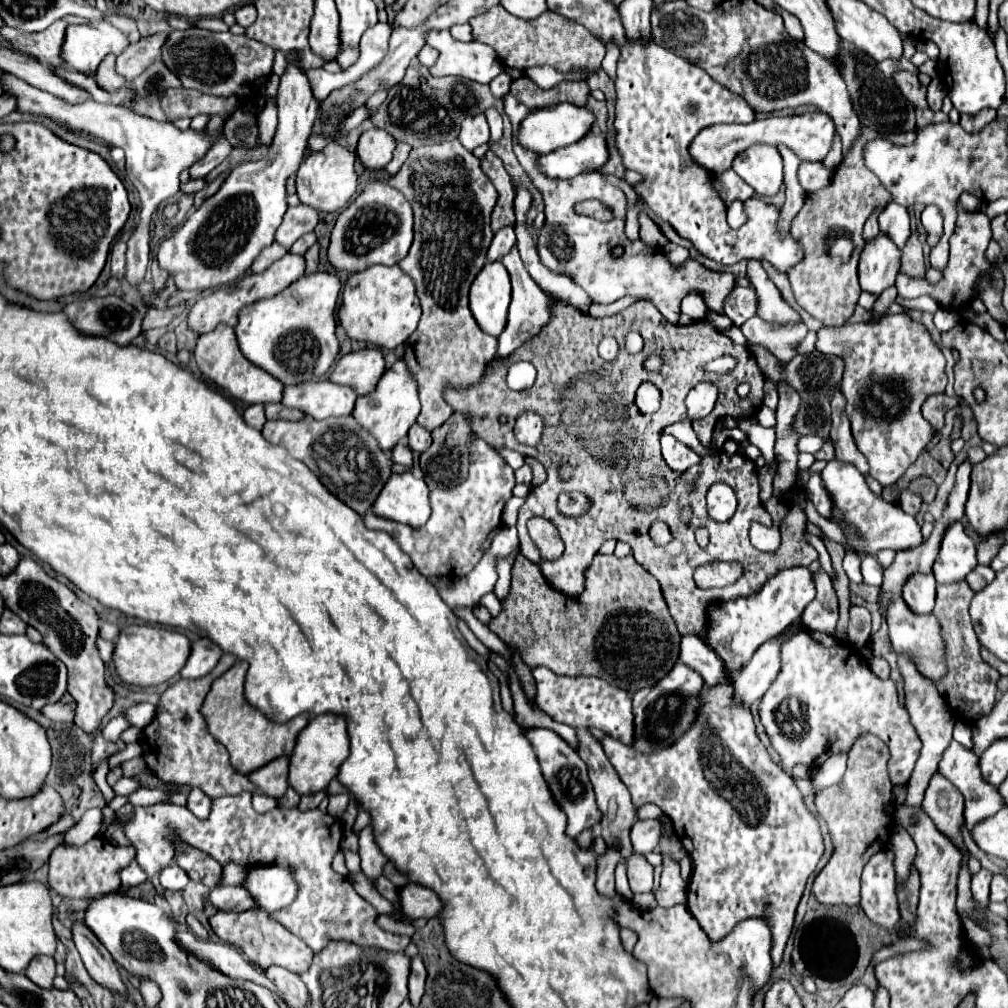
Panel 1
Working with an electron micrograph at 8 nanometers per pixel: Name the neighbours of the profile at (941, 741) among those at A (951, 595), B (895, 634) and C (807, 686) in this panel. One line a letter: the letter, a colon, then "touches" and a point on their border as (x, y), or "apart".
A: touches (944, 700)
B: touches (915, 665)
C: touches (918, 737)

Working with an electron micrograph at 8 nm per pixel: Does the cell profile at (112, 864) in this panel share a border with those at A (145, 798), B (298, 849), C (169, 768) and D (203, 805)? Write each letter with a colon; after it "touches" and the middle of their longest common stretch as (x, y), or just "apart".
A: apart
B: touches (134, 849)
C: apart
D: apart

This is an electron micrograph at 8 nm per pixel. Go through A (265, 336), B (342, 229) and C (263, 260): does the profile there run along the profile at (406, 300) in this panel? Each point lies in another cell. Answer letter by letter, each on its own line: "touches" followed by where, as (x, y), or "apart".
A: touches (337, 319)
B: touches (374, 264)
C: apart

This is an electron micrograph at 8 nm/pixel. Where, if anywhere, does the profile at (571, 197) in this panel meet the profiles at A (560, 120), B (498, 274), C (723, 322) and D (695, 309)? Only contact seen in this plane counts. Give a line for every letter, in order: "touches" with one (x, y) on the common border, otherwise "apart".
A: touches (523, 148)
B: apart
C: touches (716, 312)
D: touches (705, 304)

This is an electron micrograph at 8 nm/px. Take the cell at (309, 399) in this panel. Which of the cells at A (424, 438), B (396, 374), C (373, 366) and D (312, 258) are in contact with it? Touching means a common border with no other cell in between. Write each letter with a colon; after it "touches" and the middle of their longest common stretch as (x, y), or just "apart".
A: apart
B: touches (354, 405)
C: touches (343, 385)
D: apart

